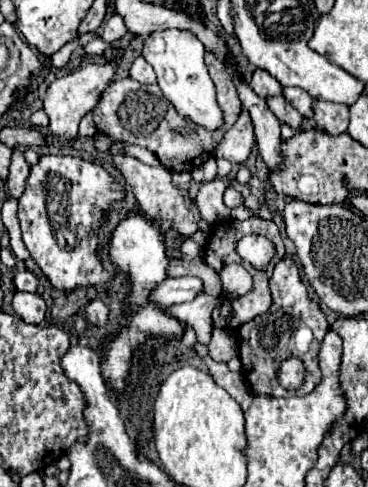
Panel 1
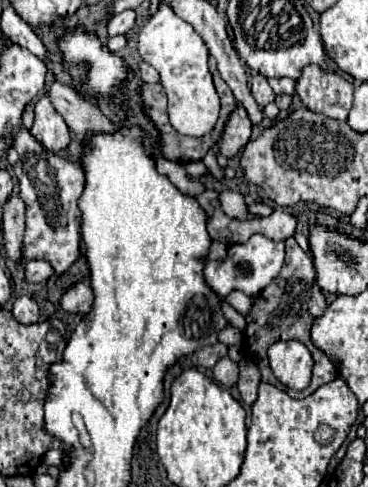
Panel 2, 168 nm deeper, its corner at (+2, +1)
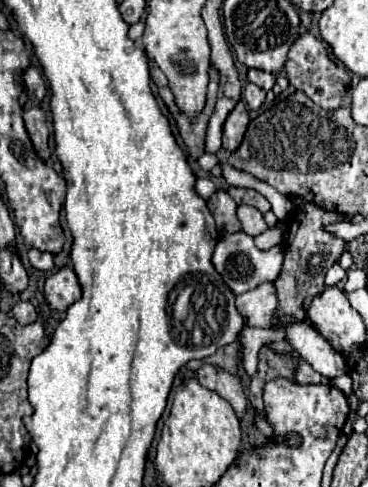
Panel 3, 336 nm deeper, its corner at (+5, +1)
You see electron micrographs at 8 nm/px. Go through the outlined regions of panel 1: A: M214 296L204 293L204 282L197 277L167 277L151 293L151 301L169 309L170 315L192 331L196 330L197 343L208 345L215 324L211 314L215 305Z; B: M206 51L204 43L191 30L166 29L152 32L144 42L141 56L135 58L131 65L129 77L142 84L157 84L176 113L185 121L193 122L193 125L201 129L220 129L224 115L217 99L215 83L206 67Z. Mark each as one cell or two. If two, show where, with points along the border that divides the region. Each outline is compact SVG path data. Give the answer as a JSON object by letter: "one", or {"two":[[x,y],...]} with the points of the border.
{"A":{"two":[[203,293],[201,292],[190,301],[172,304],[168,308]]},"B":{"two":[[141,54],[153,69],[157,83]]}}

